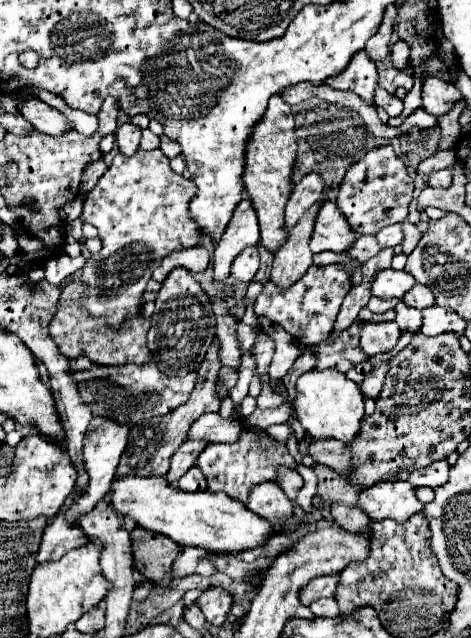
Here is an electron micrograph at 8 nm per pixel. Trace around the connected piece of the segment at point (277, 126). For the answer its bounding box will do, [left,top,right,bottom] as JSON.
[242,95,296,253]

